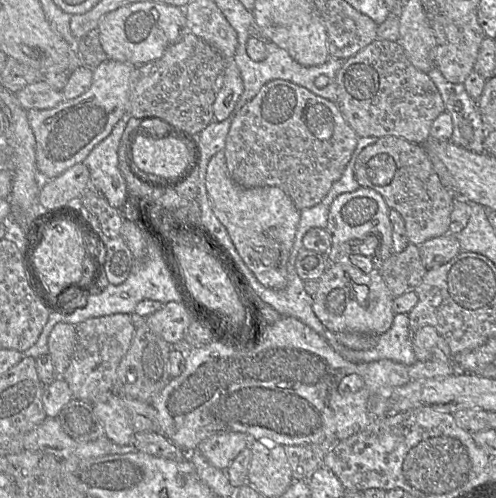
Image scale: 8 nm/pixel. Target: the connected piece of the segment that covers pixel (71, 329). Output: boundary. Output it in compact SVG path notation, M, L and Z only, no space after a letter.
M57 323L48 336L48 354L57 377L61 377L69 366L76 345L75 326Z

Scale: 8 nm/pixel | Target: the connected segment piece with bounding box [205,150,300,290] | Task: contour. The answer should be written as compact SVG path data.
M224 150L217 152L209 161L205 185L212 210L227 232L246 266L265 287L280 290L287 285L287 262L300 222L300 210L292 199L279 187L244 188L230 177Z

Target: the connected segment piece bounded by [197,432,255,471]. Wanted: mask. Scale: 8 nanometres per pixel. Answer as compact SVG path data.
M240 432L214 434L203 440L197 449L214 467L226 471L231 462L255 439Z

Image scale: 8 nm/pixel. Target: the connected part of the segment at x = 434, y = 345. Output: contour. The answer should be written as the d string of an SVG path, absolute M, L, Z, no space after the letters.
M425 325L415 332L412 346L417 361L452 359L446 340L430 325Z

